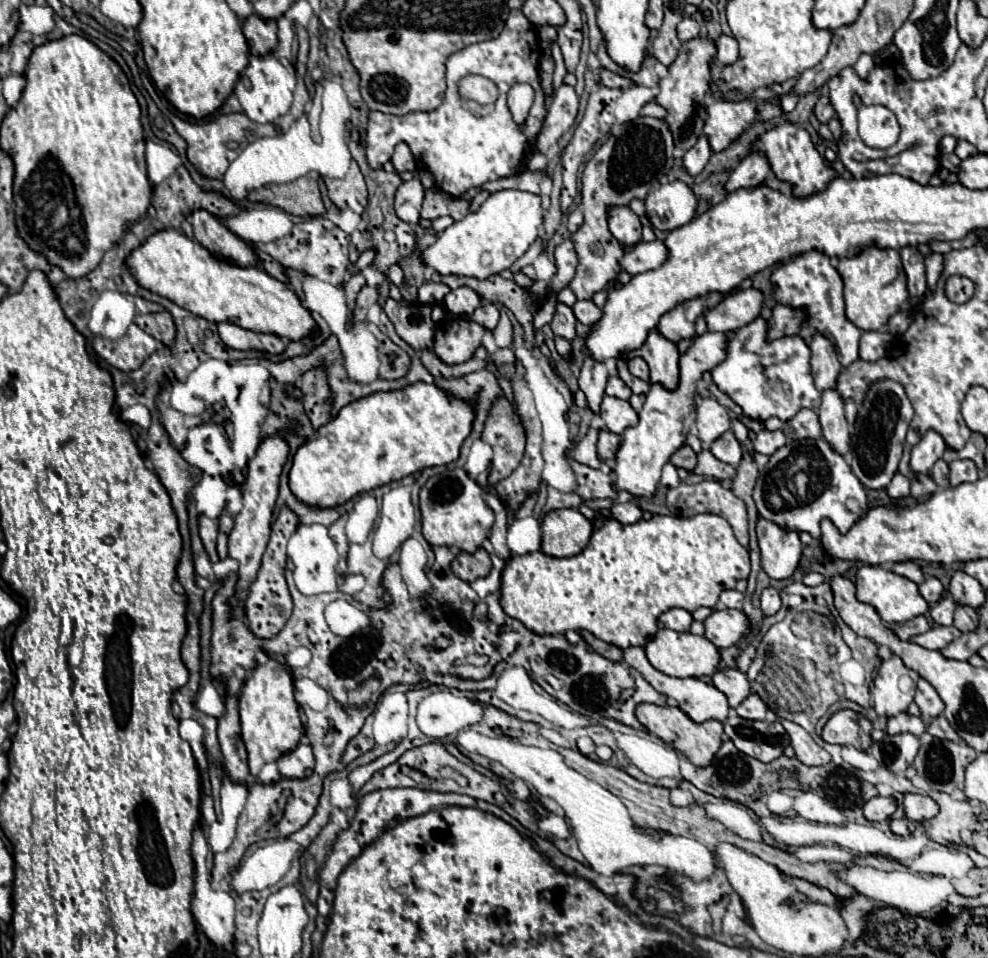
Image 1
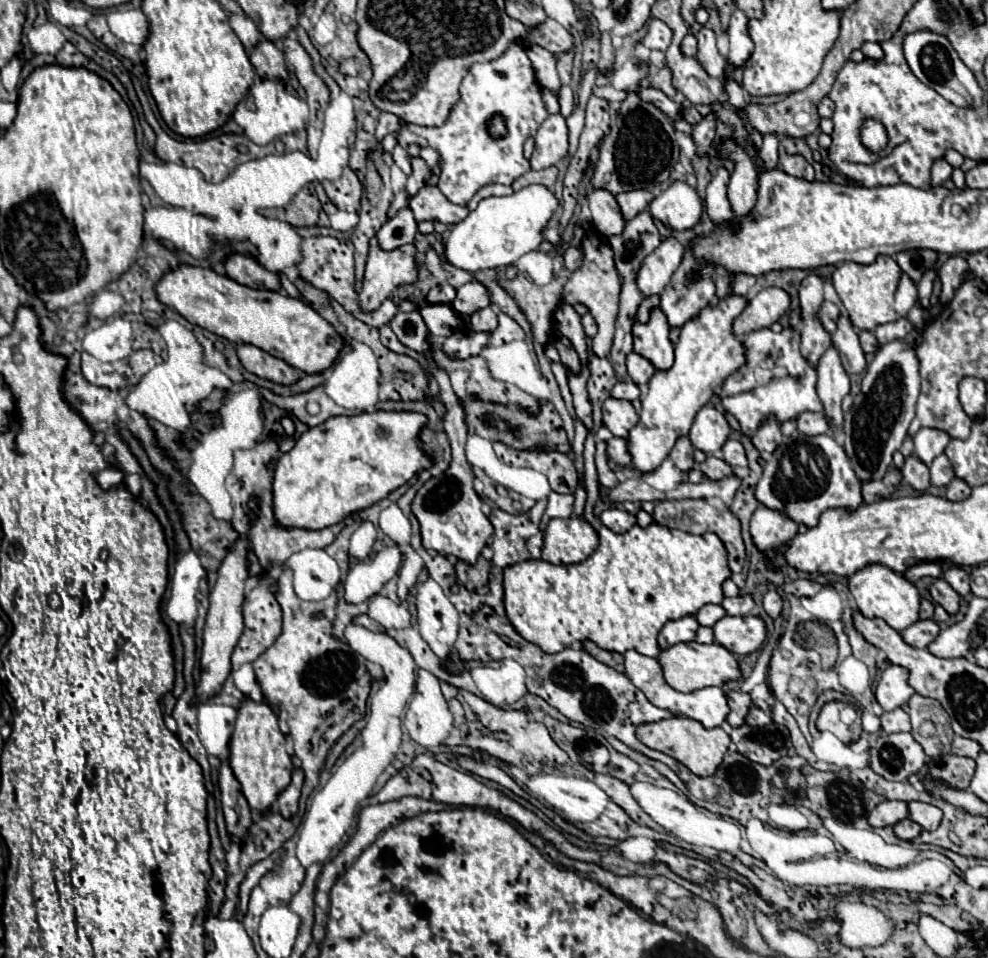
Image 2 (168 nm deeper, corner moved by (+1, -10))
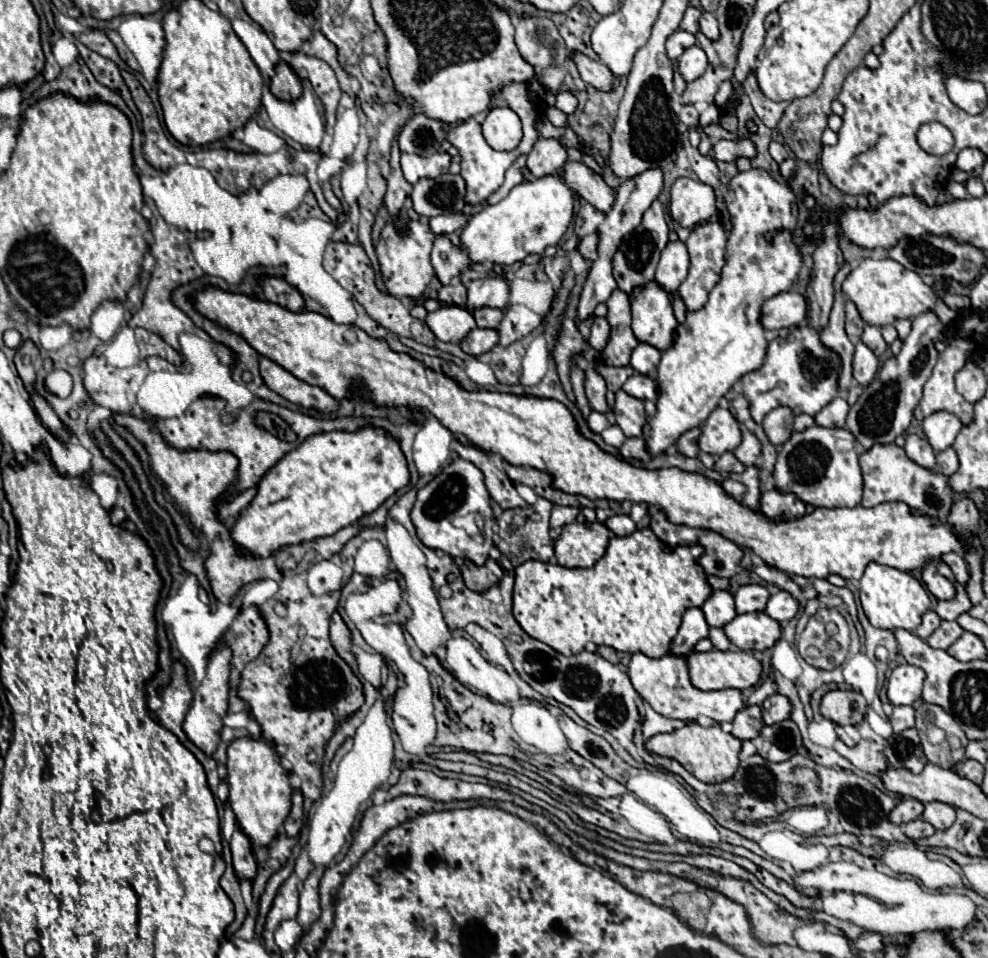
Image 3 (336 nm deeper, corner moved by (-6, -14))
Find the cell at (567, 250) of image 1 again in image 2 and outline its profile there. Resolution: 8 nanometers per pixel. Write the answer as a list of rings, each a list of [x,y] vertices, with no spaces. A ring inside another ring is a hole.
[[[569,246],[563,256],[565,256],[565,268],[571,272],[575,272],[583,262],[583,254],[581,254],[579,246]]]

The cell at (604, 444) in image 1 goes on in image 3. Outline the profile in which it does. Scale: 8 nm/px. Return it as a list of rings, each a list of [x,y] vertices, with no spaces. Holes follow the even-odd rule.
[[[642,436],[626,438],[626,442],[620,446],[620,454],[626,460],[640,460],[640,462],[646,462],[650,458],[650,454],[644,448],[644,438]]]

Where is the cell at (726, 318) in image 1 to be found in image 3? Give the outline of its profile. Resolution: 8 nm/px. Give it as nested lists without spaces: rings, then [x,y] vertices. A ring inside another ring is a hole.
[[[780,292],[762,304],[760,324],[766,330],[798,326],[806,320],[806,298],[798,292]]]

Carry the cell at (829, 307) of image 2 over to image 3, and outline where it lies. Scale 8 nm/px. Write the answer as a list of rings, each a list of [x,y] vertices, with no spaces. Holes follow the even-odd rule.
[[[846,300],[844,306],[846,306],[846,334],[848,334],[852,340],[858,340],[860,334],[862,334],[862,328],[864,328],[866,324],[864,324],[864,320],[860,318],[856,306],[854,306],[850,300]]]

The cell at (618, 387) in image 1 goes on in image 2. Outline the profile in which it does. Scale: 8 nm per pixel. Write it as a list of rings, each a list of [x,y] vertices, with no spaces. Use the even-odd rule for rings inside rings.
[[[621,380],[611,390],[613,398],[623,398],[623,400],[637,400],[639,394],[641,394],[639,386],[635,382],[631,382],[631,380]]]

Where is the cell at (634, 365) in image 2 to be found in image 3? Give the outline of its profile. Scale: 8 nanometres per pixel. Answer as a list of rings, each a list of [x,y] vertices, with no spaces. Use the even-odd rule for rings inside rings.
[[[638,344],[636,350],[632,352],[632,358],[630,358],[630,366],[638,374],[644,374],[648,378],[656,376],[658,362],[660,362],[660,350],[656,350],[650,344]]]

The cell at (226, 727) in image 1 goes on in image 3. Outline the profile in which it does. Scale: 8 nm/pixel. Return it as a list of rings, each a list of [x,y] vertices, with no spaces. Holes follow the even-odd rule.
[[[236,822],[236,830],[232,834],[232,840],[230,840],[230,848],[232,848],[232,862],[234,862],[236,876],[252,880],[256,876],[256,858],[254,858],[252,842],[244,834],[244,830],[240,828],[238,822]]]

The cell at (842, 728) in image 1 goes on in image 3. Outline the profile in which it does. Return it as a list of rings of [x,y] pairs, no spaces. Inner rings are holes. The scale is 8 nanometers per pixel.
[[[834,690],[828,692],[822,698],[820,712],[826,720],[832,720],[838,726],[856,724],[866,710],[866,700],[858,692],[846,692],[846,690]]]

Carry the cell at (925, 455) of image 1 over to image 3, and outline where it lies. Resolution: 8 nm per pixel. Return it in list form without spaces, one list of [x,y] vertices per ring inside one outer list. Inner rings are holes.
[[[940,412],[940,414],[928,416],[922,422],[922,428],[924,428],[928,444],[938,454],[938,452],[942,452],[942,450],[946,450],[946,448],[950,448],[954,444],[954,438],[958,436],[962,424],[960,424],[960,420],[956,416]]]

